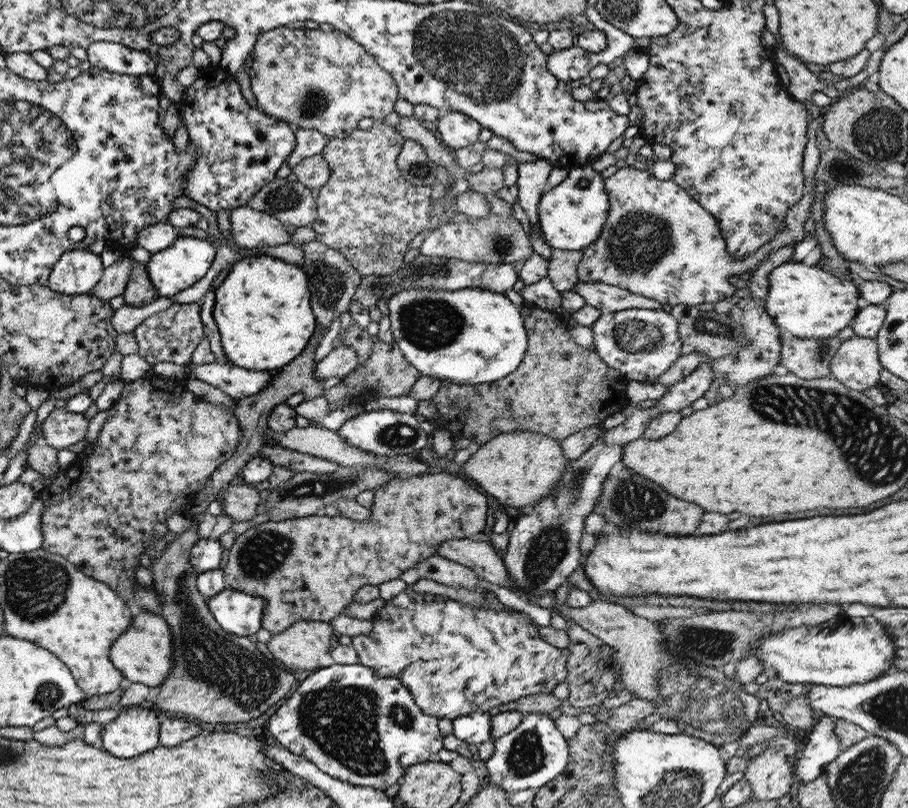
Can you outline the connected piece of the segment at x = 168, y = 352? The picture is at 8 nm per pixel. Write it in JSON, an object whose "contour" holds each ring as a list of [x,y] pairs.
{"contour":[[[199,302],[173,303],[167,309],[144,318],[131,332],[138,346],[136,353],[151,366],[156,362],[173,362],[180,365],[189,363],[195,345],[204,338],[199,309]]]}

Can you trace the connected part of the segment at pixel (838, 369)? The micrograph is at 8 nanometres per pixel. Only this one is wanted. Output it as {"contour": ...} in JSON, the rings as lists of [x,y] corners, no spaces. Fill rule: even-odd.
{"contour":[[[853,336],[840,341],[829,363],[829,376],[845,388],[863,393],[876,386],[882,369],[874,339]]]}

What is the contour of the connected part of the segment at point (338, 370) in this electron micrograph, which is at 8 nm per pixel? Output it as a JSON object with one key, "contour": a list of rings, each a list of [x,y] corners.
{"contour":[[[344,344],[332,348],[331,351],[324,357],[321,358],[312,371],[314,379],[322,383],[325,379],[333,377],[343,377],[349,372],[355,370],[359,366],[356,362],[355,351]]]}

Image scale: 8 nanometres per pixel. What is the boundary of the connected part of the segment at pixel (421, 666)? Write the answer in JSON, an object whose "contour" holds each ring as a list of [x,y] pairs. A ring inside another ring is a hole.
{"contour":[[[406,586],[397,596],[393,596],[389,600],[384,601],[383,607],[372,618],[372,628],[369,634],[365,636],[357,636],[351,638],[351,646],[355,649],[358,664],[371,668],[375,673],[375,677],[397,678],[406,686],[411,693],[417,708],[427,716],[434,716],[436,719],[447,718],[453,720],[459,716],[481,710],[486,712],[489,708],[513,702],[522,696],[537,693],[551,693],[551,690],[557,683],[565,682],[565,659],[568,655],[567,649],[553,648],[541,640],[536,630],[536,625],[523,613],[512,610],[500,604],[494,594],[489,591],[483,591],[483,597],[487,599],[487,608],[471,608],[471,604],[463,604],[463,600],[452,600],[443,596],[414,592],[410,586]]]}

